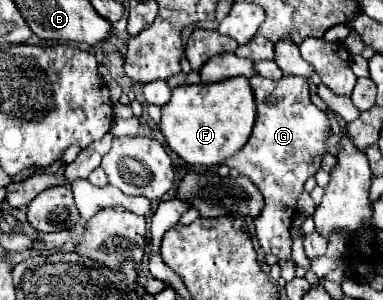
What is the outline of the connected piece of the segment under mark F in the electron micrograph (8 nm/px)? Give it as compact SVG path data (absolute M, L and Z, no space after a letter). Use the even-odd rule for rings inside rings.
M228 78L214 84L194 84L194 86L178 86L172 90L172 100L162 106L160 132L164 134L168 146L188 164L196 166L214 166L222 164L234 152L238 152L250 138L252 126L256 120L256 102L250 88L248 78Z

